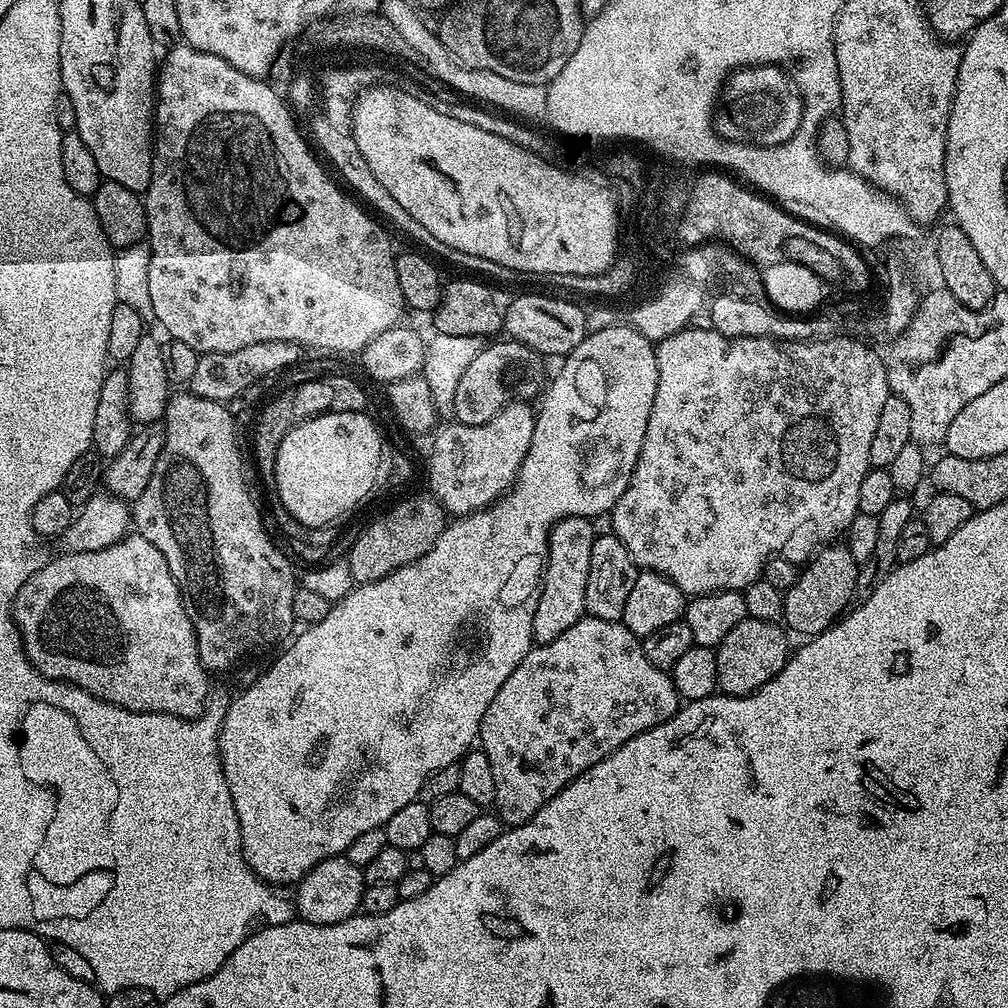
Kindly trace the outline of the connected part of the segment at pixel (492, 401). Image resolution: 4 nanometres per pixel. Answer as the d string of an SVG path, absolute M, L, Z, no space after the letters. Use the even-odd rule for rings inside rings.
M503 339L485 343L478 358L474 358L474 362L466 366L462 378L458 378L458 390L454 390L451 410L455 423L466 426L485 424L513 400L532 402L541 395L546 384L546 376L544 380L545 361L540 353L517 340Z

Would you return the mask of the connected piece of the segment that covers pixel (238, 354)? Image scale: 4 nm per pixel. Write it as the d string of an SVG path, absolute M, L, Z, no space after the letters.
M256 342L254 346L245 346L233 352L205 352L198 358L198 367L194 378L190 378L187 387L198 398L210 398L210 402L228 404L236 400L255 380L263 376L272 376L300 360L302 349L290 342Z

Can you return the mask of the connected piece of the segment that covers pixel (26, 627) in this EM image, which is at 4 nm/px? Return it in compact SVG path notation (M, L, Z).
M129 534L114 546L106 546L106 550L90 550L89 552L65 551L63 555L58 557L57 560L55 557L49 559L47 564L43 564L20 587L15 600L12 602L12 621L14 621L16 629L20 632L20 643L24 646L24 653L28 655L28 661L43 676L48 676L51 680L63 680L66 684L78 686L90 693L91 696L97 696L99 700L117 704L126 710L174 714L178 718L195 720L204 711L208 703L210 691L208 679L210 679L210 673L207 668L202 666L202 662L198 658L194 626L184 609L178 582L174 578L174 574L170 574L170 566L166 566L166 558L162 558L161 552L158 551L158 546L153 546L151 542L146 542L146 538L142 538L138 534Z

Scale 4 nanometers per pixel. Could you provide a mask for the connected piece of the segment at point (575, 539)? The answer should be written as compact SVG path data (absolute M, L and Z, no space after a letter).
M586 516L562 518L549 532L548 556L544 560L540 597L532 623L532 639L536 644L554 642L558 634L566 634L566 630L586 614L586 574L590 574L590 549L596 537L592 521Z

